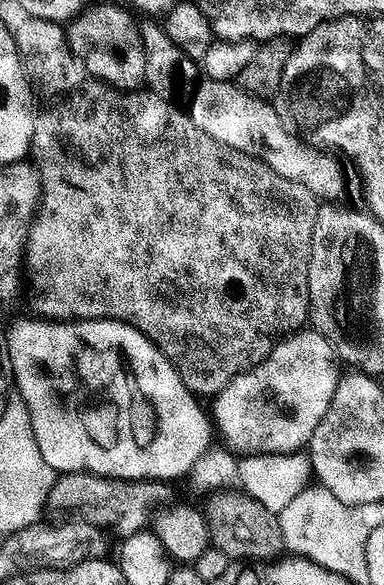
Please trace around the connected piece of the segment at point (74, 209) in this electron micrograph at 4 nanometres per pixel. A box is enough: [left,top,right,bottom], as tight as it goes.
[23,82,319,398]

